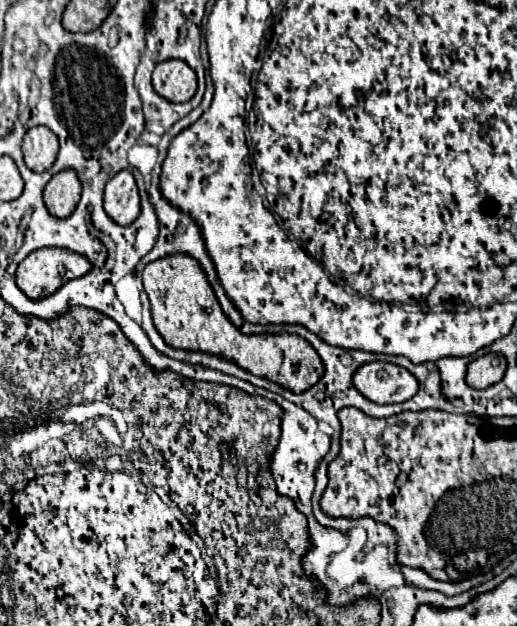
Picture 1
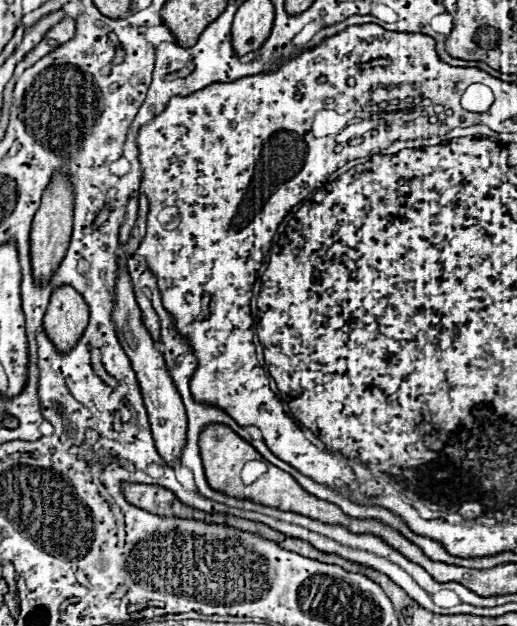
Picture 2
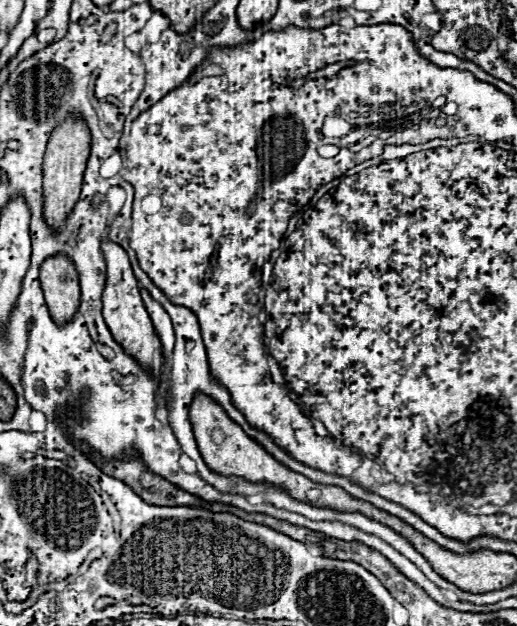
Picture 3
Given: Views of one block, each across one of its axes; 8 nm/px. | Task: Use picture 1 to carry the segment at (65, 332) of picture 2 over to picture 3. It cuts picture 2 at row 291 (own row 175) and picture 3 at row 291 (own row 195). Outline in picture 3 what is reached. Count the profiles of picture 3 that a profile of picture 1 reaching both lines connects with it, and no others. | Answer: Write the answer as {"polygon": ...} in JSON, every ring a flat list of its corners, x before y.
{"polygon":[[66,256,48,258,40,268,40,282,52,320,58,326,72,322,80,306,80,286,72,260]]}

